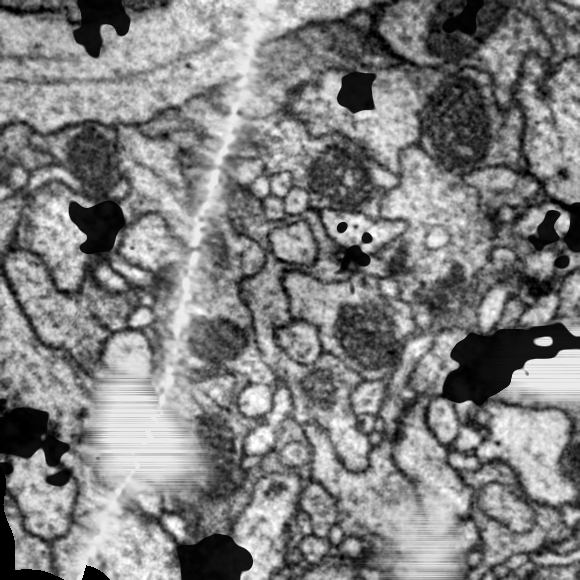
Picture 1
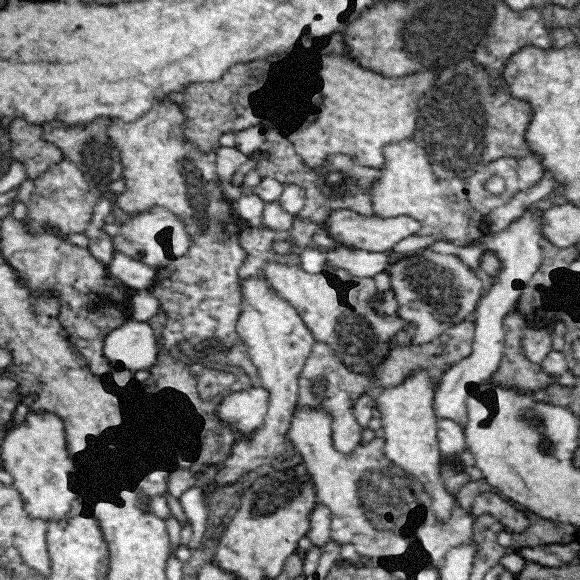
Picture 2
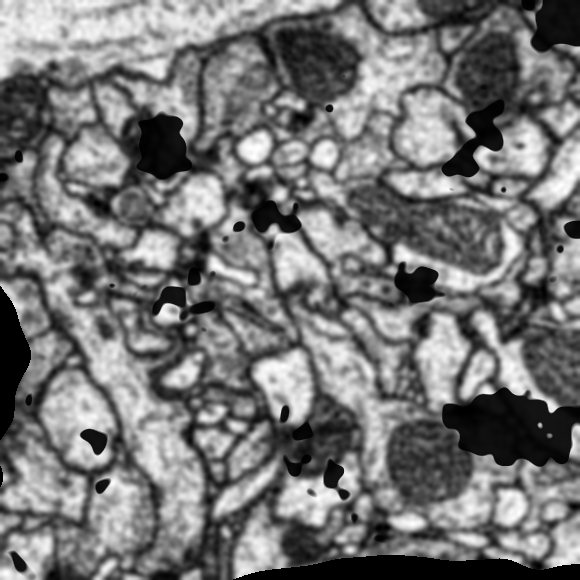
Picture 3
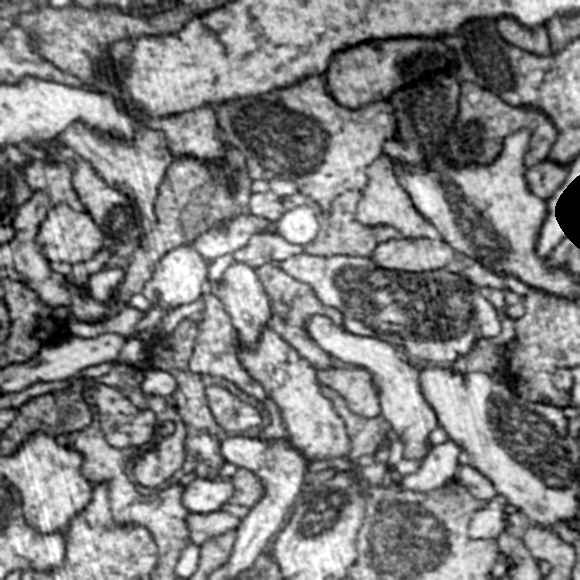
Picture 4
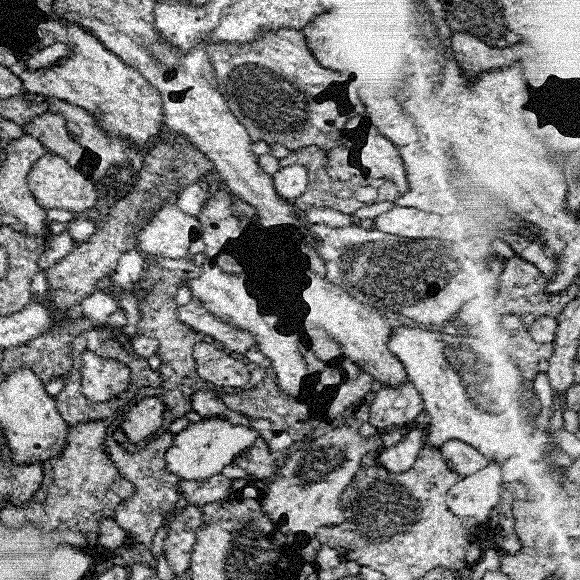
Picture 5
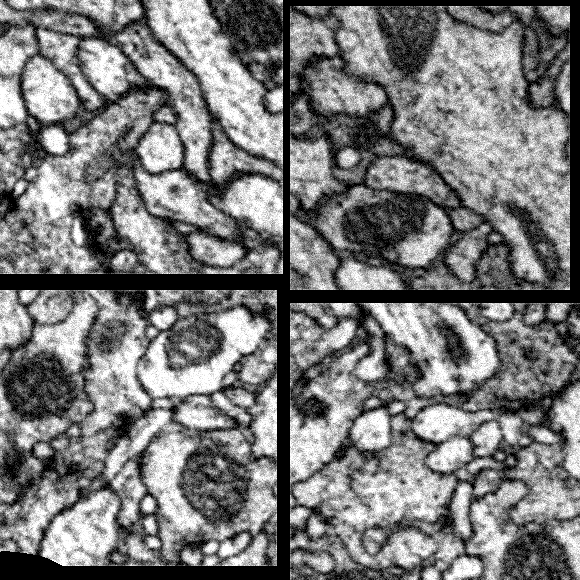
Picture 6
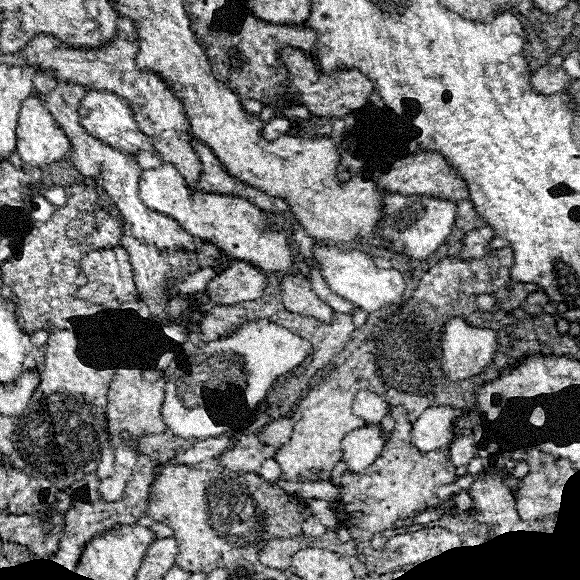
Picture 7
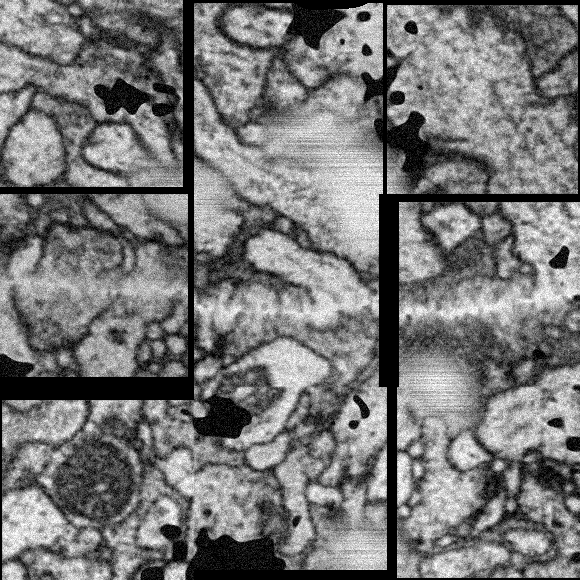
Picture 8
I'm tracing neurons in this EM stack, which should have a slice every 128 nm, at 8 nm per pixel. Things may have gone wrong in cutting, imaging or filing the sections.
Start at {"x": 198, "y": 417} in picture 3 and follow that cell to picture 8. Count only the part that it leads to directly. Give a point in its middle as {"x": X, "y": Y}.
{"x": 250, "y": 400}

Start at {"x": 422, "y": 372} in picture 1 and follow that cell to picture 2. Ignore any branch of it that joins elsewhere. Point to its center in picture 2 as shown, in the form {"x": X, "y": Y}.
{"x": 456, "y": 344}

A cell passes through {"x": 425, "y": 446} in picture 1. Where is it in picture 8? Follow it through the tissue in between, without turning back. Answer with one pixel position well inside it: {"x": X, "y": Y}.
{"x": 207, "y": 233}

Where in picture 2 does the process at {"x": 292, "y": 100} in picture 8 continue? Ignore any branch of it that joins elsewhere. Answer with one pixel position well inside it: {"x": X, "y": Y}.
{"x": 409, "y": 188}

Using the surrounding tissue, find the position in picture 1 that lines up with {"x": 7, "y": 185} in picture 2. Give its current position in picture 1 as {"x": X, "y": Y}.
{"x": 5, "y": 191}

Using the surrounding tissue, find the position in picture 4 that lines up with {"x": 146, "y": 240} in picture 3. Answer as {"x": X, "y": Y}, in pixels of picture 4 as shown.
{"x": 124, "y": 324}

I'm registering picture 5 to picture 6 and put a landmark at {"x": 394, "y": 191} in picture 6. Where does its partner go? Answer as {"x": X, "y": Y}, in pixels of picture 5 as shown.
{"x": 414, "y": 235}

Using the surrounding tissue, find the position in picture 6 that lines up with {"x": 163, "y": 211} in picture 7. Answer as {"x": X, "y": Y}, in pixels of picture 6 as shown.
{"x": 163, "y": 166}

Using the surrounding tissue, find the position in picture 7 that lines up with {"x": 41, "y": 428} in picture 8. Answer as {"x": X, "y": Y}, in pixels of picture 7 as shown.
{"x": 4, "y": 378}

